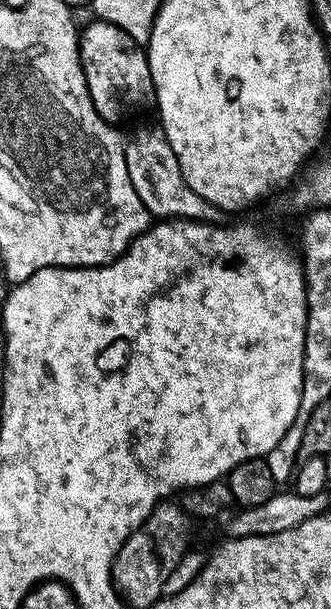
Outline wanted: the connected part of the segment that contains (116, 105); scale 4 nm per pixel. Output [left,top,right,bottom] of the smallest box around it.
[79,19,153,123]

